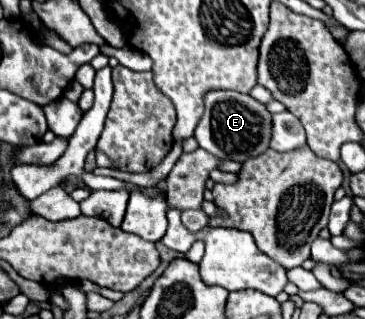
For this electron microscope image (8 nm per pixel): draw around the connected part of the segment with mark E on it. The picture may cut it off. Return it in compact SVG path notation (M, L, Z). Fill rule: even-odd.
M210 91L204 101L206 111L194 131L194 137L202 149L220 159L232 159L240 163L268 149L268 141L272 137L272 113L264 103L238 91Z

